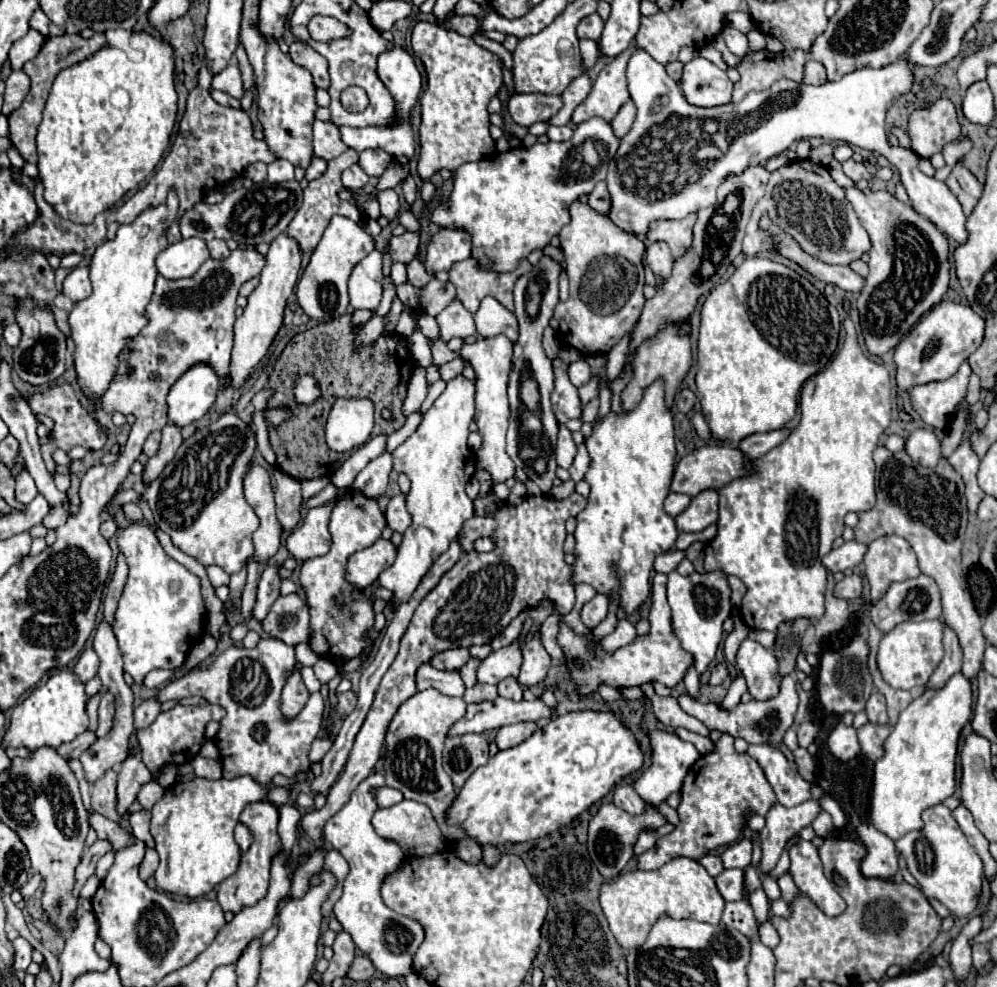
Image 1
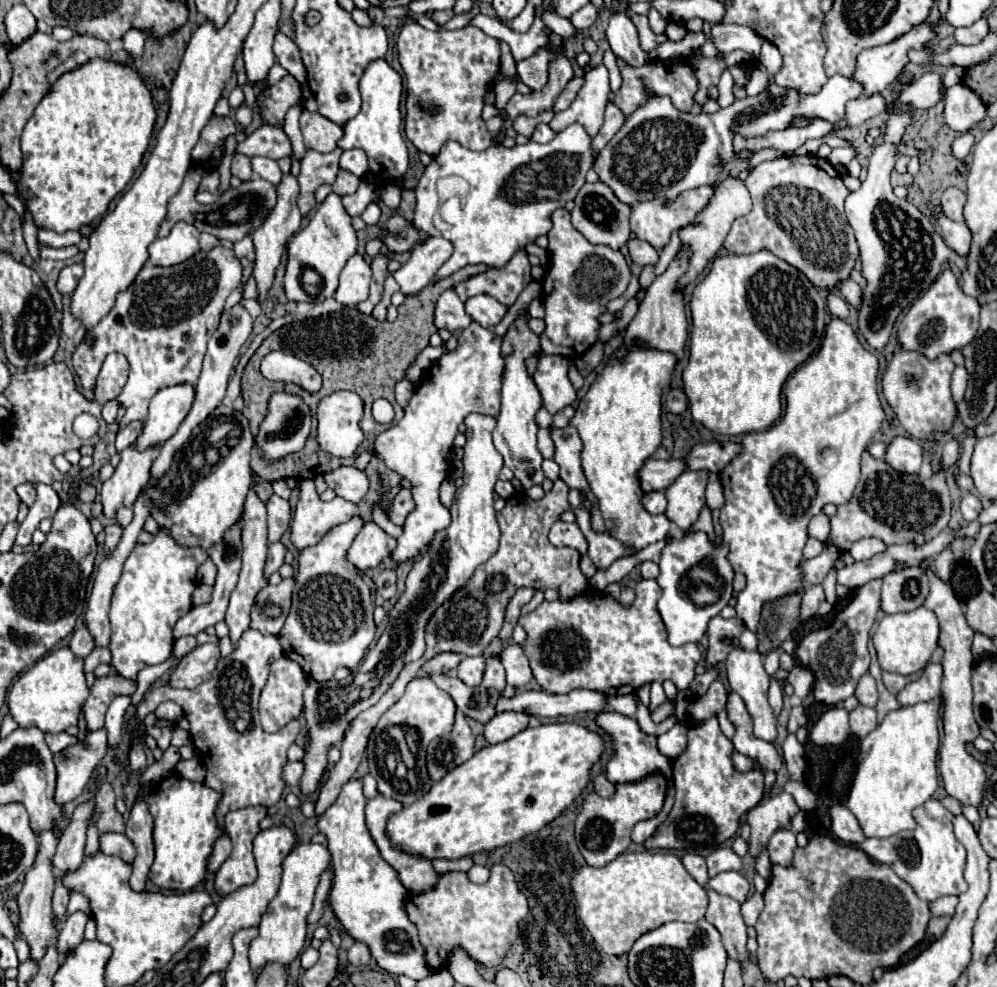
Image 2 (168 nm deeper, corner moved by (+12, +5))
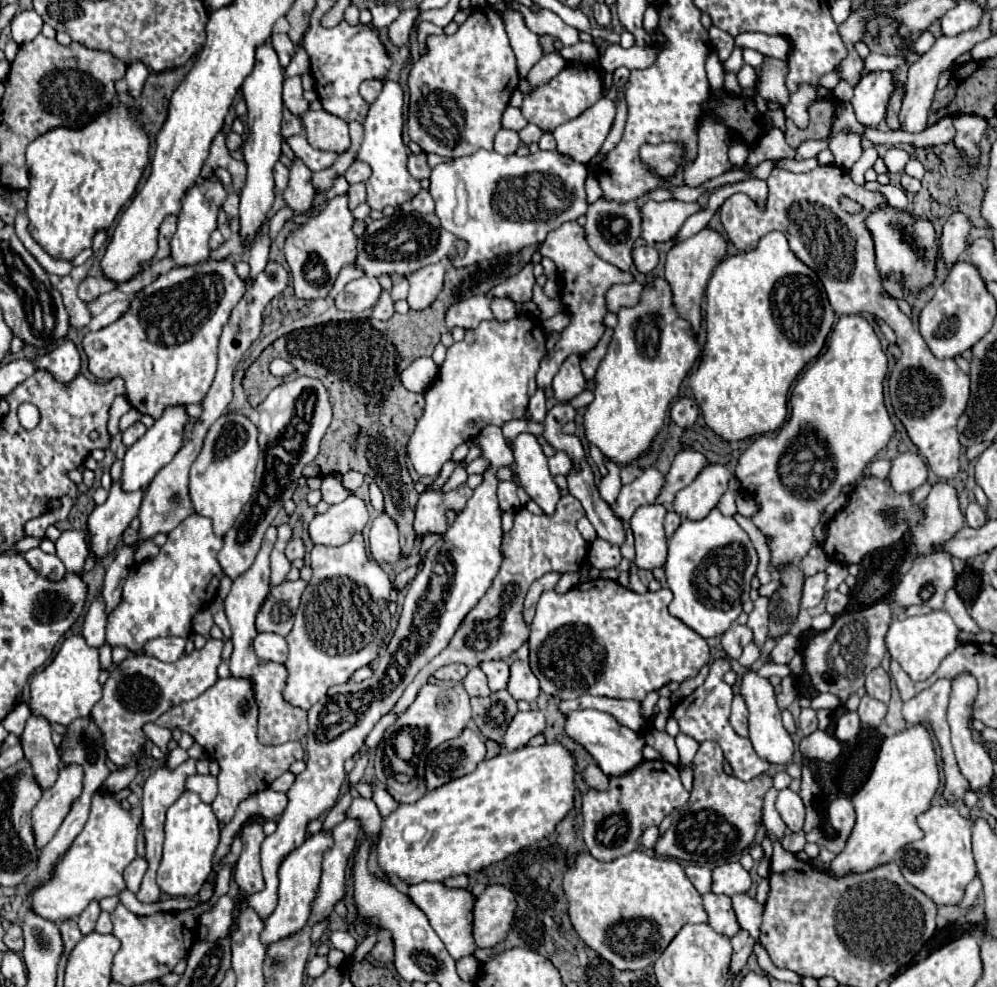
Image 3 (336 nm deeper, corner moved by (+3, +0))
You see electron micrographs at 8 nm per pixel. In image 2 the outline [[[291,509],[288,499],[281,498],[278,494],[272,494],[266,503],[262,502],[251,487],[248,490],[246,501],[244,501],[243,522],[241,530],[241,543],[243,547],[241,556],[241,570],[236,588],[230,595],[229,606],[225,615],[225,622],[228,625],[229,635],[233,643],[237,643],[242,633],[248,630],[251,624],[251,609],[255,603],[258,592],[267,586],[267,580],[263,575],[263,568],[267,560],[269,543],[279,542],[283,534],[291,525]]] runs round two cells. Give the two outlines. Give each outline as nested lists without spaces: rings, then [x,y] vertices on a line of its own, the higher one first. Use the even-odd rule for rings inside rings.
[[[251,487],[248,490],[246,501],[244,501],[243,522],[241,530],[241,543],[243,547],[241,556],[241,570],[236,588],[230,595],[229,606],[225,615],[225,622],[228,625],[229,635],[233,643],[237,643],[242,633],[248,630],[251,624],[251,609],[255,603],[258,592],[267,586],[267,580],[263,575],[263,568],[267,560],[268,550],[268,527],[267,527],[267,509],[265,503],[260,500],[256,490]]]
[[[272,494],[265,503],[267,509],[268,543],[279,542],[291,525],[291,509],[288,499]]]

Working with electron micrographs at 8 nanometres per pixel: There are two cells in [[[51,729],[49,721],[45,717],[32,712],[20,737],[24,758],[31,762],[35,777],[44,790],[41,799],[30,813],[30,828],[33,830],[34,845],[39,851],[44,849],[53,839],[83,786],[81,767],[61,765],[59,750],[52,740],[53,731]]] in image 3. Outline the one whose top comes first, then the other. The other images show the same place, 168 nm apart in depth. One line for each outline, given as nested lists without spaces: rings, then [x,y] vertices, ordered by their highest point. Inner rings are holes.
[[[31,713],[20,737],[24,758],[33,766],[33,772],[43,790],[53,786],[61,769],[59,750],[52,740],[49,721],[41,714]]]
[[[61,765],[53,786],[43,795],[30,813],[30,828],[33,830],[34,845],[44,849],[53,839],[59,826],[81,793],[83,772],[78,765]]]

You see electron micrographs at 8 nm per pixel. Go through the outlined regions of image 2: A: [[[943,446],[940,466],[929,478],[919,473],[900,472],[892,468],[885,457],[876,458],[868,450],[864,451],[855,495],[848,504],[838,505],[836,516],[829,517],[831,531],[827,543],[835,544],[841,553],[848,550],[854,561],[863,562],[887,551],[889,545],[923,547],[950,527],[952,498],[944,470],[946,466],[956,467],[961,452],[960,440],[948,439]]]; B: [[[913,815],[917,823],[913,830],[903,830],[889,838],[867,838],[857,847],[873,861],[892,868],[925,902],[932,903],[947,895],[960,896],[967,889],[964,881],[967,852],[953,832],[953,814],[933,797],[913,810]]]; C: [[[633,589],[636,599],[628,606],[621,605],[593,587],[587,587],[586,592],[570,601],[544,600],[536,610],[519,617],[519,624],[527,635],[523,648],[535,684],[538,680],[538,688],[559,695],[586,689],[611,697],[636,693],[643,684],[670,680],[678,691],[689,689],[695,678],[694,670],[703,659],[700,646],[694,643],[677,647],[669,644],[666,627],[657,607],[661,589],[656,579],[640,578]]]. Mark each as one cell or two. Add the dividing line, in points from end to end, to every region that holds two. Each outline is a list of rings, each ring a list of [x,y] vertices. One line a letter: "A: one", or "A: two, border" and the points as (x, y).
A: two, border (888, 545), (880, 537), (864, 536), (858, 539), (849, 548), (849, 551)
B: one
C: one

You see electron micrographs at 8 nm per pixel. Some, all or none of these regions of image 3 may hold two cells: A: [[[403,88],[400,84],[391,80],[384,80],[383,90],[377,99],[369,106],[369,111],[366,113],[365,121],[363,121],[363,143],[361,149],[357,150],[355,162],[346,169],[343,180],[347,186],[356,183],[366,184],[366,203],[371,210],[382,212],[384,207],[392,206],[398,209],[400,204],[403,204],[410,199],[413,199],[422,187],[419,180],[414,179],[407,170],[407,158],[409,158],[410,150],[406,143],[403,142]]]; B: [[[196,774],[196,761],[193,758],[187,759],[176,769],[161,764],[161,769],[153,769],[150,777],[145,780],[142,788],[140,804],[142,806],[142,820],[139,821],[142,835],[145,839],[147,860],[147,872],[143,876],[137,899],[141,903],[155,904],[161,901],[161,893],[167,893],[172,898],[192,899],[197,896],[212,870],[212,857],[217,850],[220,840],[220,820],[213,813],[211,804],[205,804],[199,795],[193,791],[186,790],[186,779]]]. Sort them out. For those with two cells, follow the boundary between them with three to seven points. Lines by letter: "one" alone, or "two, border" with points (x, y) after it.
A: two, border (356, 160), (362, 160), (370, 169), (371, 174), (366, 183)
B: two, border (186, 790), (165, 811), (161, 857), (155, 873), (155, 882), (162, 891)

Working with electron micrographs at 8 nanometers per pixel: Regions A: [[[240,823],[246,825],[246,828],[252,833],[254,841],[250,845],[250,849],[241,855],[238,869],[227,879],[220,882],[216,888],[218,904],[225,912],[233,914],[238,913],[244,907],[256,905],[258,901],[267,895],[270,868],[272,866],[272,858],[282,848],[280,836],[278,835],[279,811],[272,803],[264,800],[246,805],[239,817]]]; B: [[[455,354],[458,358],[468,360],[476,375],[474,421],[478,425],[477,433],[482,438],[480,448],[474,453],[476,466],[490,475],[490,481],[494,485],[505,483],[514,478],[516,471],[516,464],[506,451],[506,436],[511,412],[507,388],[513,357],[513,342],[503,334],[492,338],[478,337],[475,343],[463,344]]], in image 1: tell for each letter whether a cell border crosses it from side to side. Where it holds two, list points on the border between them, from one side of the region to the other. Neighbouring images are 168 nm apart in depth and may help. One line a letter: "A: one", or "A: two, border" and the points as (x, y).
A: one
B: one

